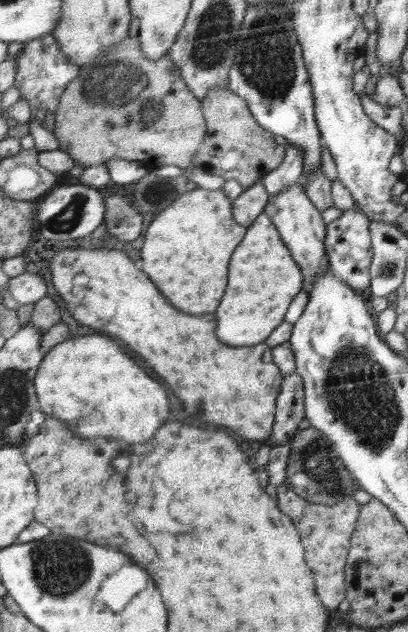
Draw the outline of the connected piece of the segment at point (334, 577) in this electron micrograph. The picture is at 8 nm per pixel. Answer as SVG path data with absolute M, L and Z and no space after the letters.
M282 483L277 487L278 501L282 501L282 513L298 521L297 531L302 533L301 541L306 541L306 561L310 561L310 569L318 573L317 596L322 597L322 605L334 611L344 595L347 595L348 587L344 587L344 565L347 565L346 555L349 555L352 547L352 533L360 519L361 506L350 495L336 505L314 504L298 495L289 484Z

